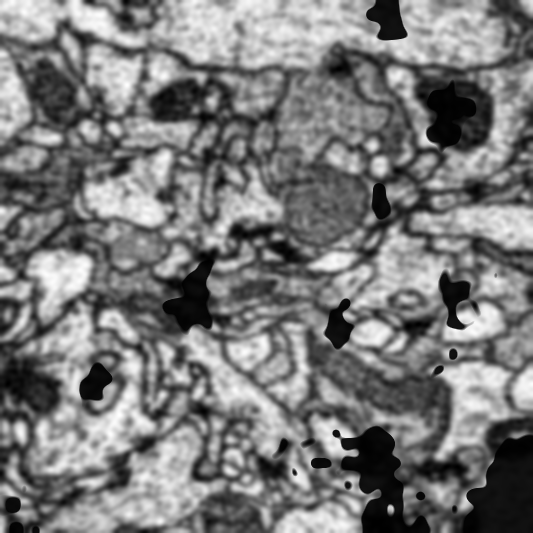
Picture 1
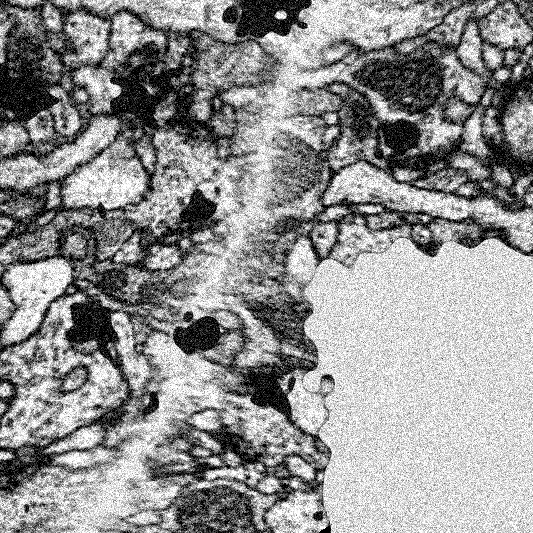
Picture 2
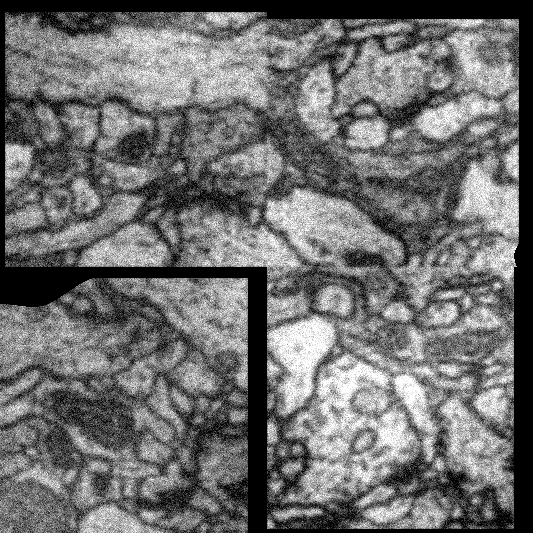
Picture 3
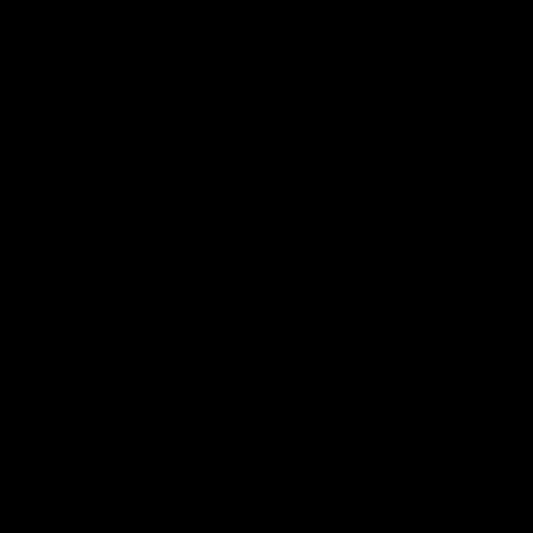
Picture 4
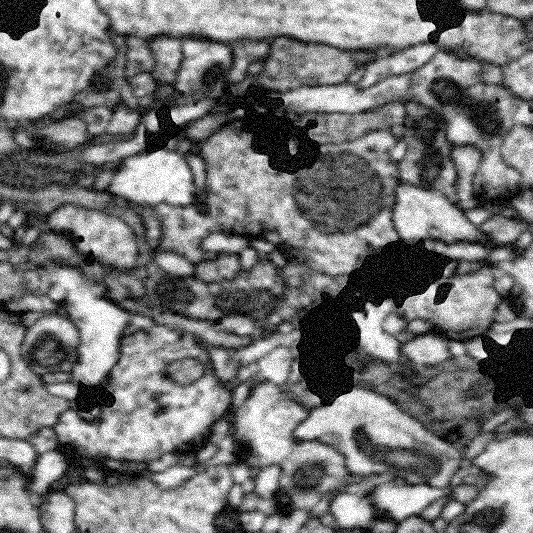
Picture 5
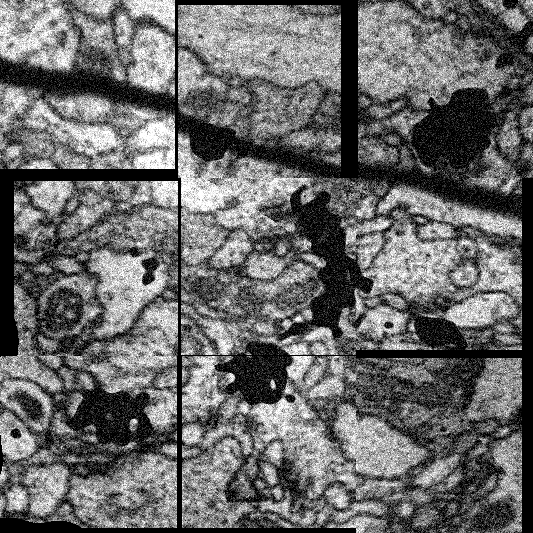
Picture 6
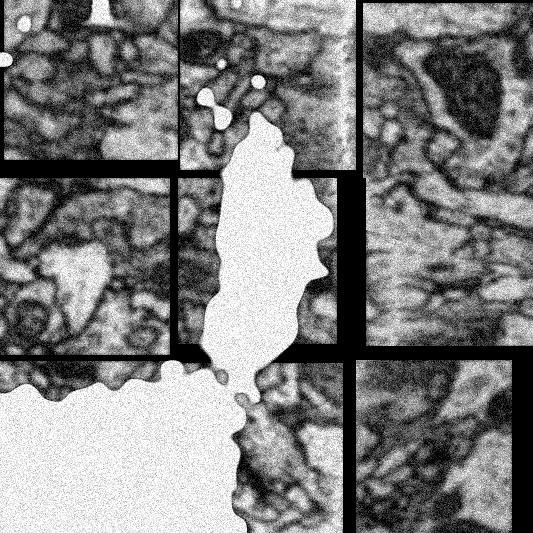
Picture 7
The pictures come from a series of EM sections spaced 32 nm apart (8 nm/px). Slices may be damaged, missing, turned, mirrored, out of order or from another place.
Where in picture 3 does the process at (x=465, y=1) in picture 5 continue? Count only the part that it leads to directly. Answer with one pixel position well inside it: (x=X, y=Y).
(x=82, y=307)

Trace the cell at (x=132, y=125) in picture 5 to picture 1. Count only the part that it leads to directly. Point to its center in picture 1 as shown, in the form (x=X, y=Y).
(x=91, y=131)

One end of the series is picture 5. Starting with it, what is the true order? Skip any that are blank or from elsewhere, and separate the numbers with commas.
5, 3, 2, 6, 7, 1

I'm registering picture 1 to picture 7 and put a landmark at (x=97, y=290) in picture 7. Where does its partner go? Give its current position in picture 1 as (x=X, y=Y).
(x=72, y=298)

